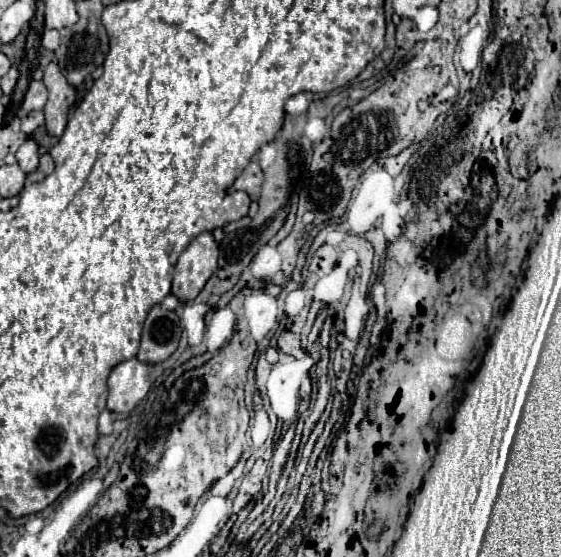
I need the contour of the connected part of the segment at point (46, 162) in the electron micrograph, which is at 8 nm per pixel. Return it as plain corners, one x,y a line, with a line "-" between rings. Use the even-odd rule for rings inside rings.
45,153
45,155
41,155
41,159
39,159
39,167
37,167
37,171
29,173
27,177
29,177
31,181
41,181
41,179
45,179
53,169
55,169
53,157
51,157
49,153

